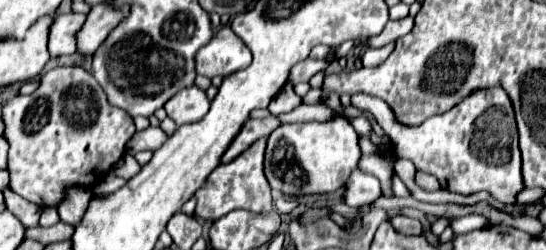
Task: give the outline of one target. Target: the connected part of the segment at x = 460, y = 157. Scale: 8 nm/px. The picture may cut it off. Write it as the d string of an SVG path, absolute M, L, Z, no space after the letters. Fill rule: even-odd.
M500 87L472 93L450 111L426 119L420 127L398 123L392 109L382 99L370 95L354 95L352 105L372 113L390 137L394 153L410 159L418 171L434 175L446 191L460 195L488 191L496 201L510 205L516 203L516 195L524 189L514 111L508 95Z

